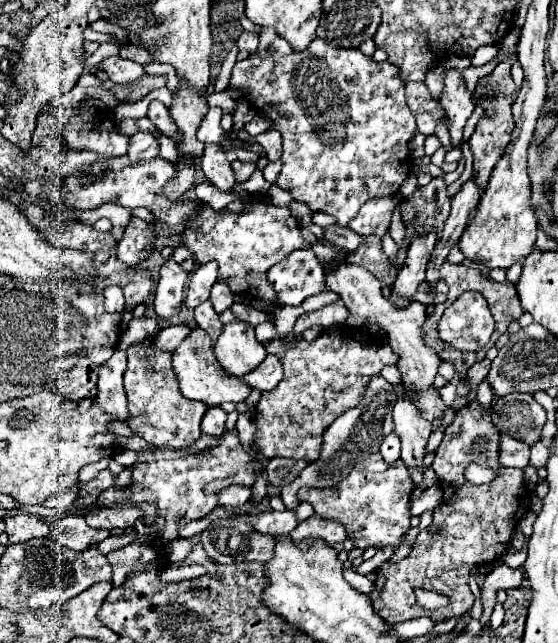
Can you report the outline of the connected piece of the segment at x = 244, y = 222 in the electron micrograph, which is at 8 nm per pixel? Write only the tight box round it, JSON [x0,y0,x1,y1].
[184,202,310,294]

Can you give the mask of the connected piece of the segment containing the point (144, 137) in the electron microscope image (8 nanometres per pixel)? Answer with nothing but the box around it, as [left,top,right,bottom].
[130,132,160,160]

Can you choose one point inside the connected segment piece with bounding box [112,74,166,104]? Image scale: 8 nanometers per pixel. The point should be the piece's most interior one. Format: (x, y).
(135, 91)

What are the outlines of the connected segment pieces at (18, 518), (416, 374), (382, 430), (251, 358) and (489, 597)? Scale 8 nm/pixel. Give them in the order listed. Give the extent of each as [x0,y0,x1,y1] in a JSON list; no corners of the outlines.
[[4,514,48,544],[326,260,446,424],[282,376,396,510],[214,318,266,378],[480,564,524,624]]

